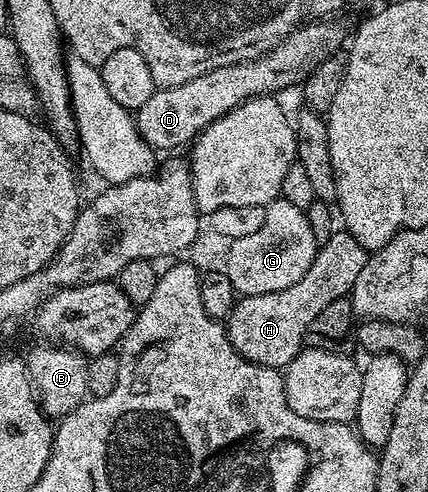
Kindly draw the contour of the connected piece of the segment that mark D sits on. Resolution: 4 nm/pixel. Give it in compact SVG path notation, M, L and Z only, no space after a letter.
M317 19L314 25L302 24L270 53L254 61L244 61L231 67L215 67L215 71L207 71L207 75L199 75L199 79L179 83L179 87L158 88L151 99L147 99L147 103L135 111L139 135L155 151L181 151L177 149L183 148L185 144L186 148L196 141L208 125L227 115L227 111L241 102L250 101L252 97L277 95L280 89L289 89L292 85L300 86L320 61L326 61L342 48L341 29L329 21L332 20Z

